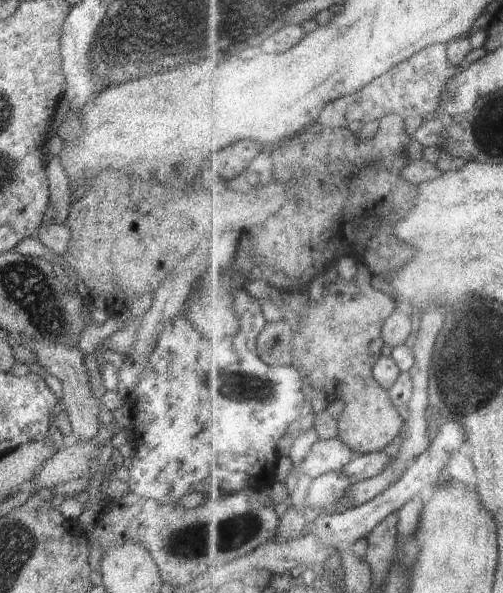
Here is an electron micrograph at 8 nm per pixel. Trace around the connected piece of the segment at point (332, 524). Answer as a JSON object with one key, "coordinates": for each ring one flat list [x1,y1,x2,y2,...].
{"coordinates":[[452,421,444,423,445,428,442,429,441,443,434,448,428,448,426,453,418,459,418,463,402,477,402,481,397,481,392,487,389,487,382,495,376,499,369,501,367,504,356,506,355,508,341,511,340,513,327,515,323,519,316,519,316,527,312,530,318,534,323,542,327,545,333,545,340,551,344,552,346,549,353,547,360,539,364,539,371,535,371,533,394,512,402,509,406,503,410,503,414,497,426,494,432,487,430,483,436,483,443,475,450,457,451,452,456,453,462,445,465,444,469,433,467,432,467,425,459,423,459,421]]}

